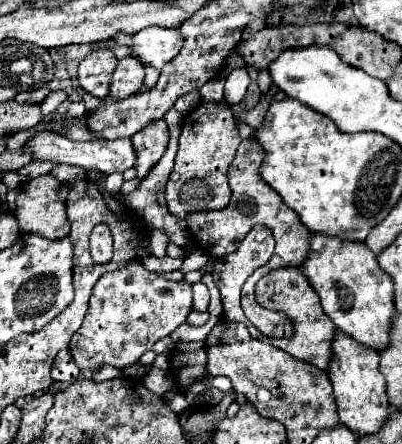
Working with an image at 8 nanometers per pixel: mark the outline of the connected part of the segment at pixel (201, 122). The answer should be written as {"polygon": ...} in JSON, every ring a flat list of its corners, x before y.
{"polygon":[[201,103,193,113,185,117,175,167,171,171,165,191,165,201,171,215,185,219,187,213,217,211,229,205,231,189,227,183,227,169,235,157,239,143,241,139,237,131,237,121,231,113,231,107,227,105]]}

